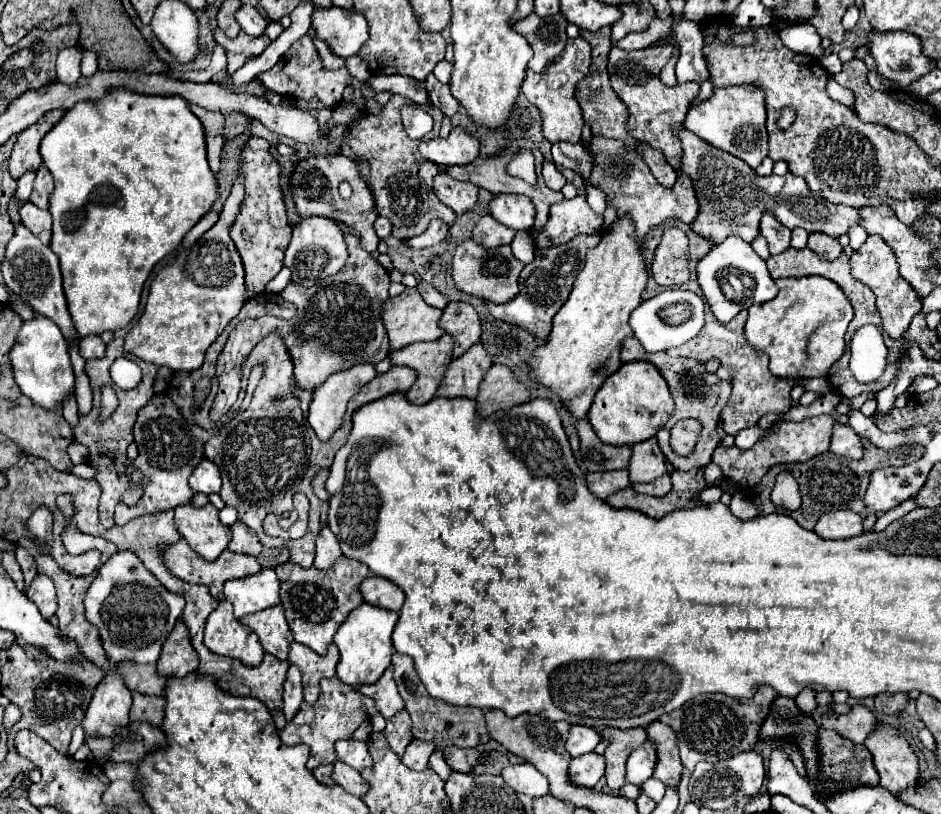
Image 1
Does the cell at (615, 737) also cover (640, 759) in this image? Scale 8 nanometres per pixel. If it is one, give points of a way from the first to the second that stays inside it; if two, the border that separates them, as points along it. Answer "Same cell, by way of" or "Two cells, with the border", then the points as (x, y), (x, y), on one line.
Two cells, with the border (625, 783), (625, 766), (628, 757), (632, 754), (632, 751), (638, 749), (638, 747), (641, 744), (644, 744), (647, 740)

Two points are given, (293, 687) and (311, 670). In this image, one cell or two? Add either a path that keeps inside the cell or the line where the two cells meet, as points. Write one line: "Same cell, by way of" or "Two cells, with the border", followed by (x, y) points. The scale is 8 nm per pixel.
Two cells, with the border (291, 664), (295, 665), (300, 670), (301, 673), (304, 703)

